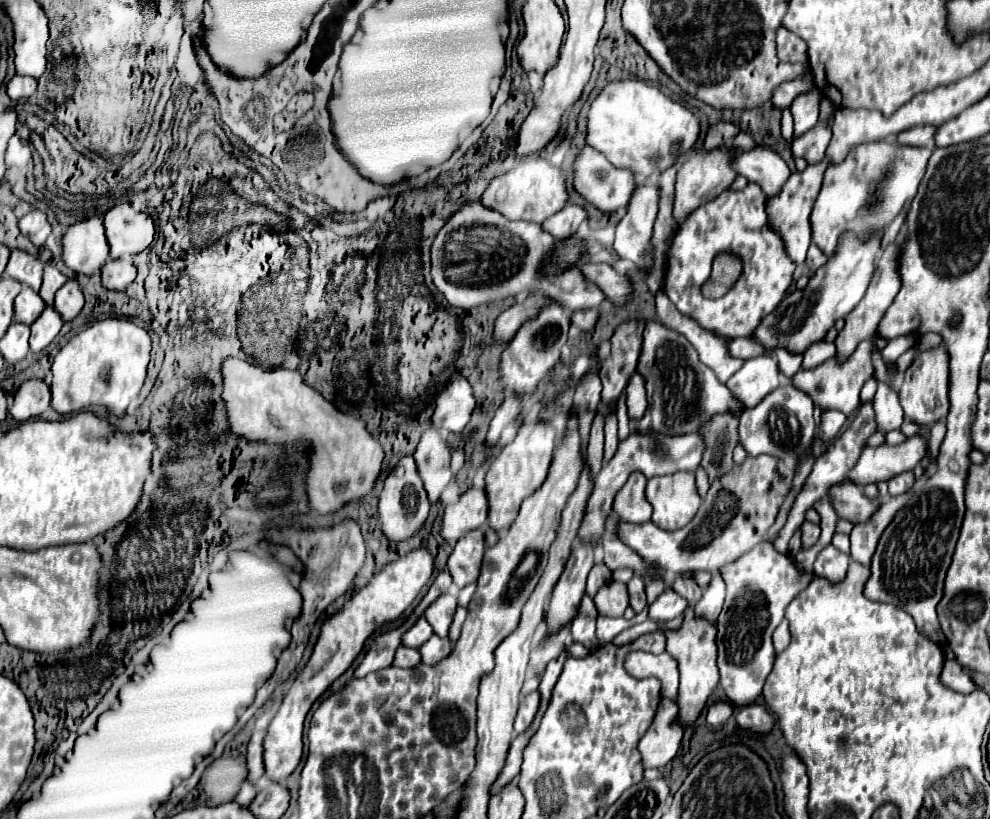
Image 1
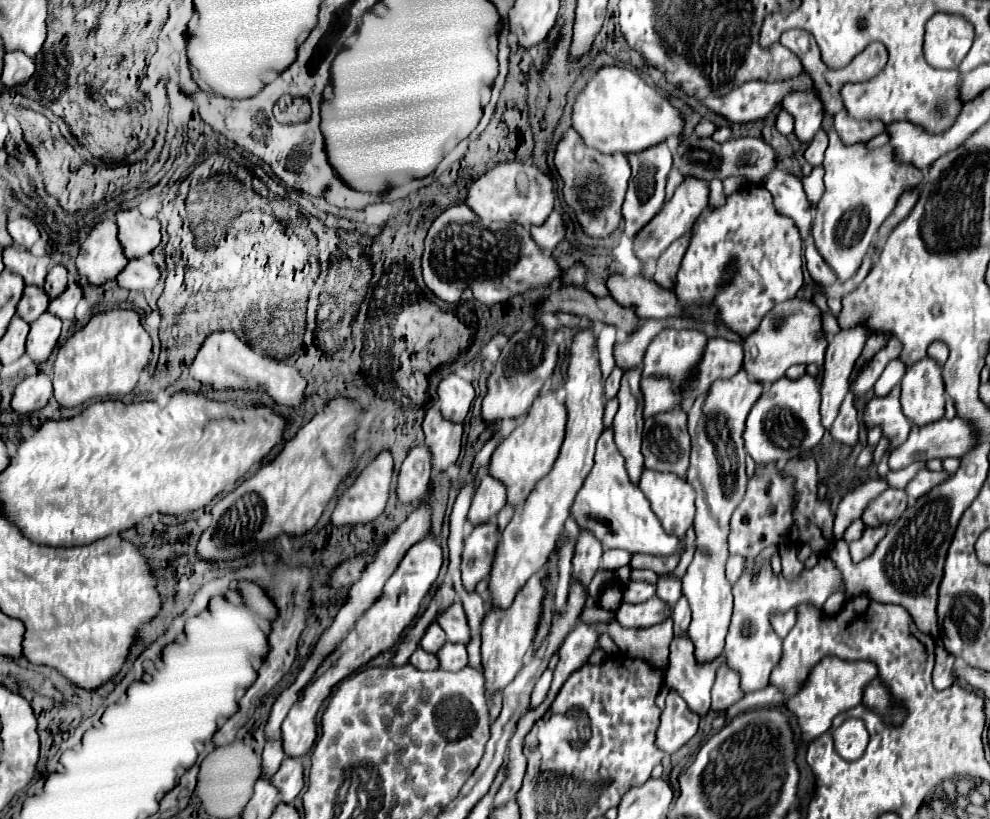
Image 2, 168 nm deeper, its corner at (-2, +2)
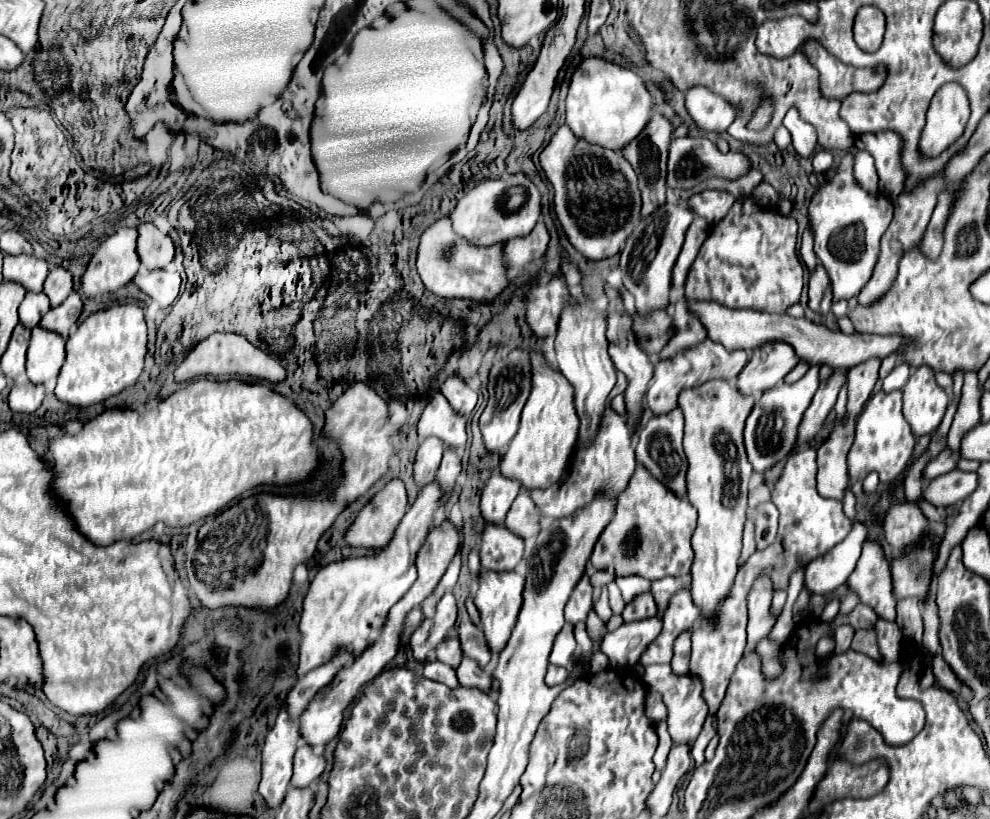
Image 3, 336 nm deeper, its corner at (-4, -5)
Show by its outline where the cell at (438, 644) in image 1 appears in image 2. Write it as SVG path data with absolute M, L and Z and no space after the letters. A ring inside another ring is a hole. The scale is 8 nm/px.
M459 643L443 645L443 649L439 649L437 657L439 657L439 667L443 671L459 671L467 665L465 645L459 645Z

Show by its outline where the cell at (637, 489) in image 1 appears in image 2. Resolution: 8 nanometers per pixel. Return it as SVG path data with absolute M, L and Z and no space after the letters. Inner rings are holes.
M641 369L627 371L621 381L621 389L617 393L619 411L613 421L615 445L619 453L625 457L627 473L635 485L639 485L639 477L645 471L643 455L641 455L641 431L643 431L643 397L639 391Z

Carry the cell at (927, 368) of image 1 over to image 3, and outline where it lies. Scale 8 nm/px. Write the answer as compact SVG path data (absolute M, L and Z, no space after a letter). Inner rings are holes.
M919 366L903 388L903 414L915 438L937 430L947 404L949 396L935 382L935 372L929 366Z

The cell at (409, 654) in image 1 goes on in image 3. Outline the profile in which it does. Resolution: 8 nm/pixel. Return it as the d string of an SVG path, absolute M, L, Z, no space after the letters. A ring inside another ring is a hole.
M433 660L433 662L427 662L425 664L425 676L429 680L435 680L435 682L441 682L449 688L457 688L459 686L459 680L455 676L455 670L449 668L447 664L439 662L439 660Z

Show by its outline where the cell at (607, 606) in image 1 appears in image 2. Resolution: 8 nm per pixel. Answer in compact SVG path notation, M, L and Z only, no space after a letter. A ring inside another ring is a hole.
M613 583L613 585L605 587L605 591L603 591L601 599L599 599L599 605L601 605L603 609L607 609L607 611L617 611L619 605L621 605L621 601L623 601L621 595L623 595L623 593L621 593L621 585Z

